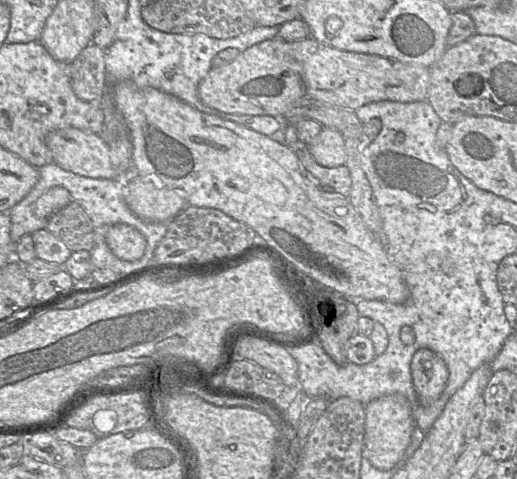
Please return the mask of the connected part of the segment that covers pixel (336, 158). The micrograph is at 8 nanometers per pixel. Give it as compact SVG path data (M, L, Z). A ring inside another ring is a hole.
M332 128L322 131L307 145L313 159L321 166L334 168L345 165L346 150L343 135Z

